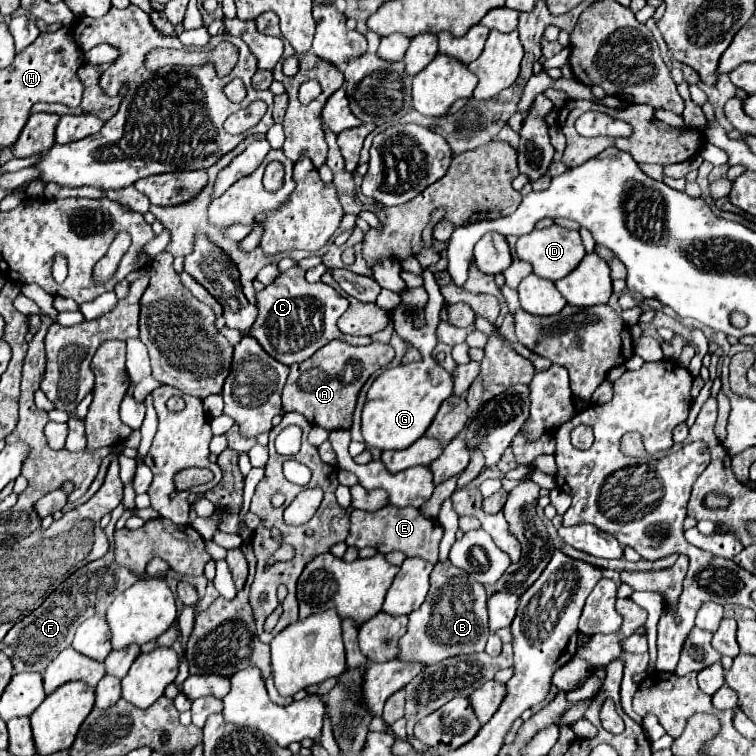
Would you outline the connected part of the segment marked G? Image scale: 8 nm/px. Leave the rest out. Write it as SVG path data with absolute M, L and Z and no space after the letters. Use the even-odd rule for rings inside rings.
M428 268L423 269L422 277L429 297L424 308L426 323L423 327L426 328L414 326L412 315L404 305L395 307L391 314L396 333L418 349L423 358L421 362L411 362L411 364L401 364L397 368L389 368L381 376L377 376L367 392L367 402L363 408L361 430L363 430L365 444L381 448L381 450L411 446L417 438L421 438L425 434L425 430L431 424L431 418L435 418L441 402L447 396L451 396L451 376L447 370L443 370L435 362L431 355L437 344L436 329L440 321L444 298L433 273Z

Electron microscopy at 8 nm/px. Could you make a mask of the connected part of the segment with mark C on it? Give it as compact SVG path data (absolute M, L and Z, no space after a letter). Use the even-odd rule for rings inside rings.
M295 264L291 270L283 272L275 284L269 284L261 292L257 292L257 308L259 316L251 326L249 334L255 338L261 348L273 356L275 360L291 366L295 362L303 362L311 358L321 346L331 340L345 340L355 346L365 346L371 342L369 336L349 336L337 328L339 316L347 310L349 302L335 292L331 286L323 282L307 282L305 272Z

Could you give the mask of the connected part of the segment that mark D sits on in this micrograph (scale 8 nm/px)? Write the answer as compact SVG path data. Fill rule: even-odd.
M549 226L549 228L533 230L527 236L521 236L517 240L517 254L519 254L521 260L525 260L533 266L533 274L557 282L557 280L565 278L567 274L571 274L571 270L575 270L579 266L579 262L583 260L583 256L587 252L585 252L585 246L583 246L577 230Z

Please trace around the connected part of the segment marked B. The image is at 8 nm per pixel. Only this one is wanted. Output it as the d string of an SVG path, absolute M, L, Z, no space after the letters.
M449 560L437 562L431 572L431 588L427 594L427 600L421 604L419 610L409 614L409 628L407 634L401 638L401 652L397 658L411 660L411 662L423 662L423 664L435 664L445 658L457 656L457 654L475 654L485 650L485 642L489 638L489 626L487 626L487 594L483 584L475 582L465 570L455 568Z

